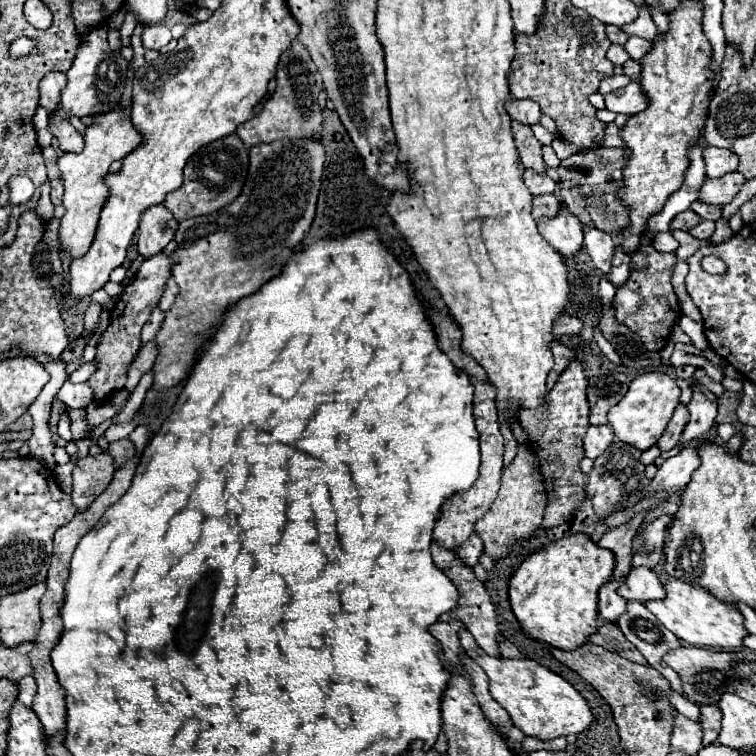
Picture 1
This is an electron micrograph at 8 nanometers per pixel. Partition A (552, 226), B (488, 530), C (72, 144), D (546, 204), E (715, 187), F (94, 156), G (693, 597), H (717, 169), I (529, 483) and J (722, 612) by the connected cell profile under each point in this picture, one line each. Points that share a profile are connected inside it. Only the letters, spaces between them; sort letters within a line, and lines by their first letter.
A
B I
C
D
E
F
G J
H

